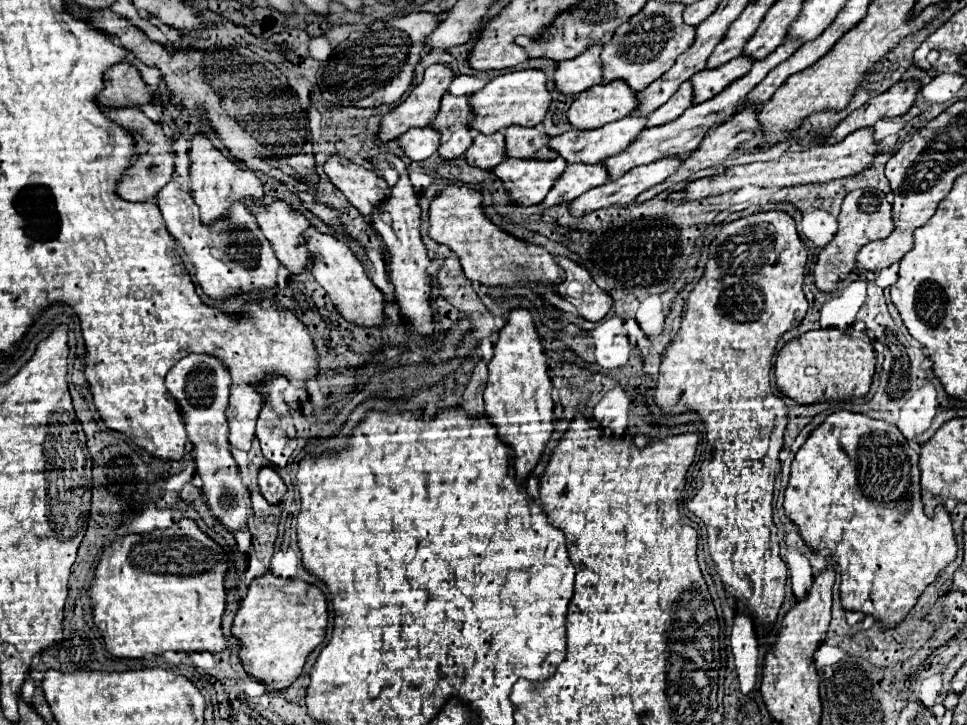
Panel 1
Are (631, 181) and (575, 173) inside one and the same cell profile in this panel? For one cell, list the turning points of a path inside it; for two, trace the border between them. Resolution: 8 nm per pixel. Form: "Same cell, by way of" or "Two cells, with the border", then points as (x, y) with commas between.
Two cells, with the border (568, 205), (572, 200), (584, 194), (584, 192), (600, 187), (609, 181)

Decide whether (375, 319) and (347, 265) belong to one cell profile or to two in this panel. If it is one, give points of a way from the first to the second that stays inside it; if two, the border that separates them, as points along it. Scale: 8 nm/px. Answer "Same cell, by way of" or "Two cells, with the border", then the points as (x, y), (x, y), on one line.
Same cell, by way of (357, 311), (342, 281)

